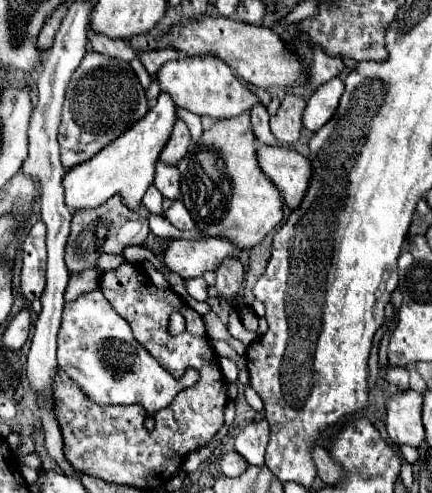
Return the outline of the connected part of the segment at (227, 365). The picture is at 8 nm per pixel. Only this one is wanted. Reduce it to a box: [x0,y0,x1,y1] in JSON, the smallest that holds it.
[220,358,238,382]

